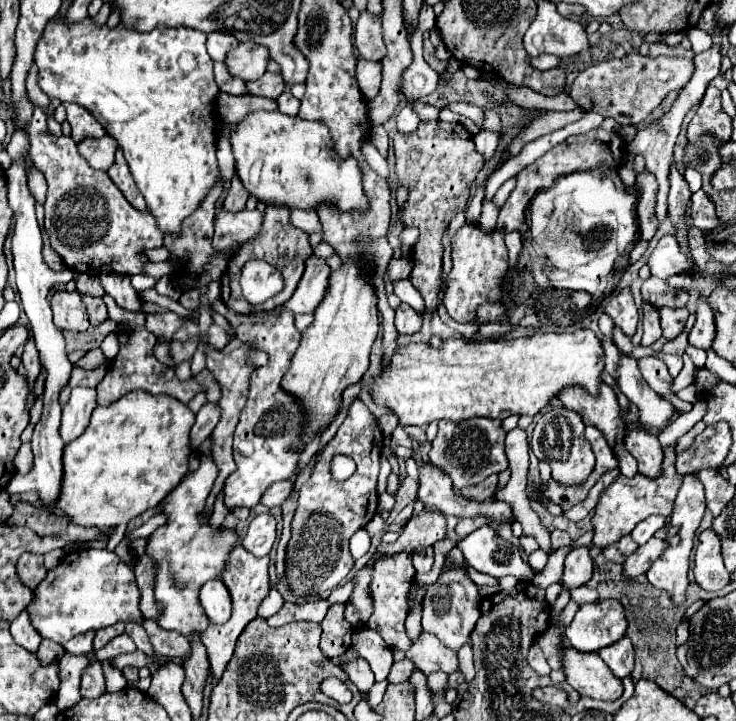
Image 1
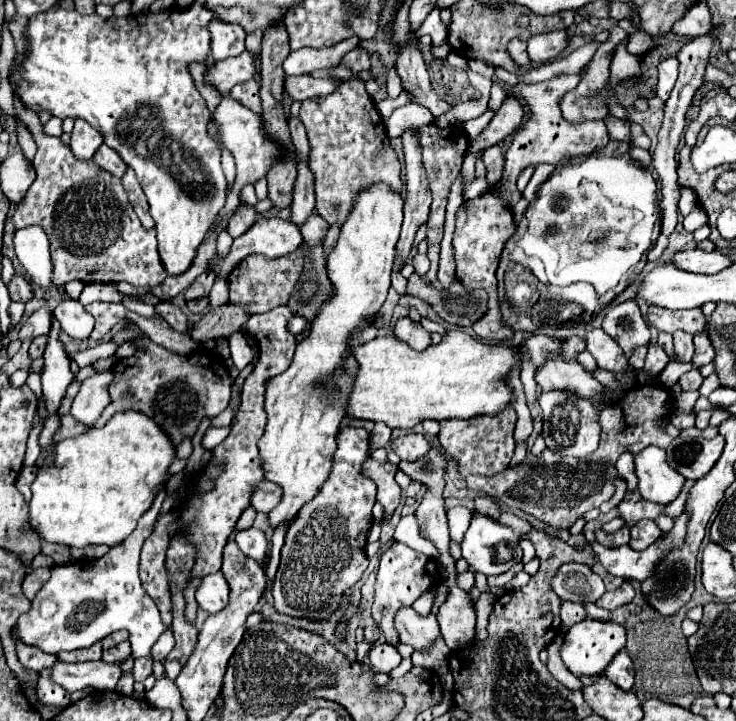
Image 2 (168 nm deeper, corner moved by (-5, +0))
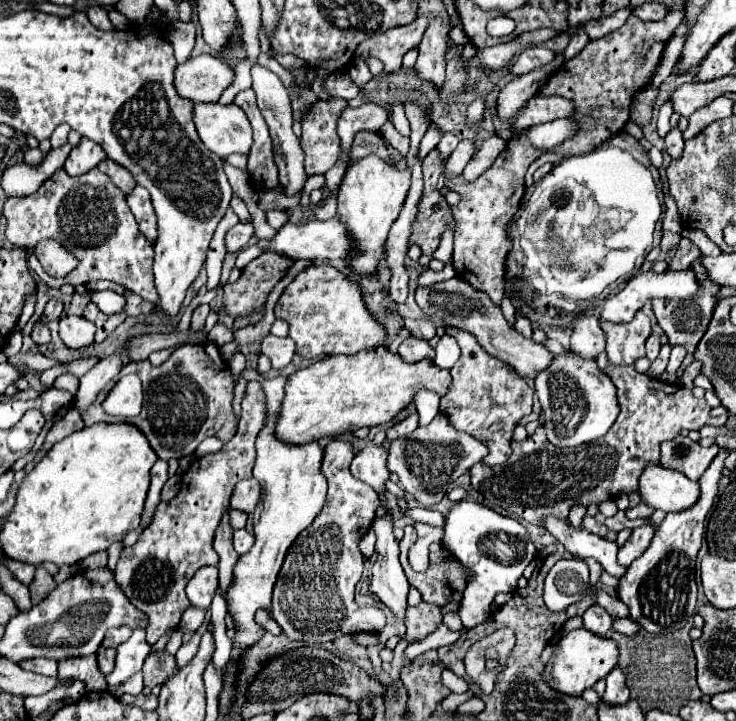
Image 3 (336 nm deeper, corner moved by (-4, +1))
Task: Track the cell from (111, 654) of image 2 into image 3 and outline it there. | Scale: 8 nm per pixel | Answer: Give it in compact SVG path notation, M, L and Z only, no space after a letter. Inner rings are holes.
M102 648L96 654L98 658L98 668L102 674L110 674L114 670L114 658L116 658L116 650L114 648Z

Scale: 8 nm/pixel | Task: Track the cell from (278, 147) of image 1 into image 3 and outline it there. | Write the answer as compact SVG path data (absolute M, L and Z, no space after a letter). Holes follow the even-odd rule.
M194 104L192 120L204 146L226 158L234 152L250 152L252 128L242 108L230 104ZM246 146L246 148L244 148Z

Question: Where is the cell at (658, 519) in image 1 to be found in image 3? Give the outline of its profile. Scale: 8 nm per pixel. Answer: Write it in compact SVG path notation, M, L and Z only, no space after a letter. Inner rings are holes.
M642 526L642 528L634 530L632 536L628 538L628 542L626 542L626 544L620 548L620 552L618 552L618 564L628 568L638 556L644 554L644 550L648 548L652 536L654 536L652 526Z

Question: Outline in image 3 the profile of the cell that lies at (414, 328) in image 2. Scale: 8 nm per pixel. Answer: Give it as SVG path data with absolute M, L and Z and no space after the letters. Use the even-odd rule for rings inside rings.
M408 336L400 348L398 348L398 354L402 356L404 362L420 362L420 360L434 360L434 348L430 348L428 340L418 340L418 338L412 338Z

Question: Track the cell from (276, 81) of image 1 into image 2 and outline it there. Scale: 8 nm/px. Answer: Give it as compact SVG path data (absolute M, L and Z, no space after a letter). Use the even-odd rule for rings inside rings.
M299 75L299 77L285 77L285 93L297 101L305 101L311 97L321 97L333 91L333 81L329 77L315 79L311 75Z

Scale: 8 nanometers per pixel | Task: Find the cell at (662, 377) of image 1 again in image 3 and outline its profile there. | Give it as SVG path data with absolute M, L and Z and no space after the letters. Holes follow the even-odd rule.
M650 334L650 338L646 340L646 358L654 362L658 352L660 352L660 338L658 334Z

